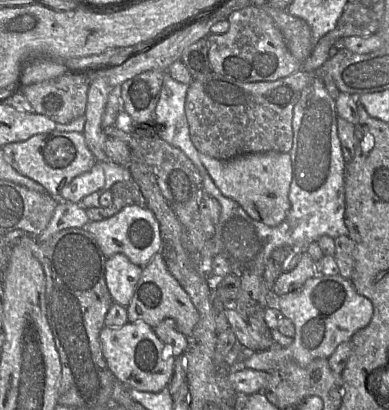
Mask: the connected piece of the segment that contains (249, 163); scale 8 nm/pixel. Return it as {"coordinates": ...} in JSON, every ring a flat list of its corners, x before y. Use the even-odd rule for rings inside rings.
{"coordinates":[[265,152,219,160,200,153,199,158,220,192,237,202,254,220,268,226,278,226,290,209,288,198,292,181,292,162,289,153]]}

